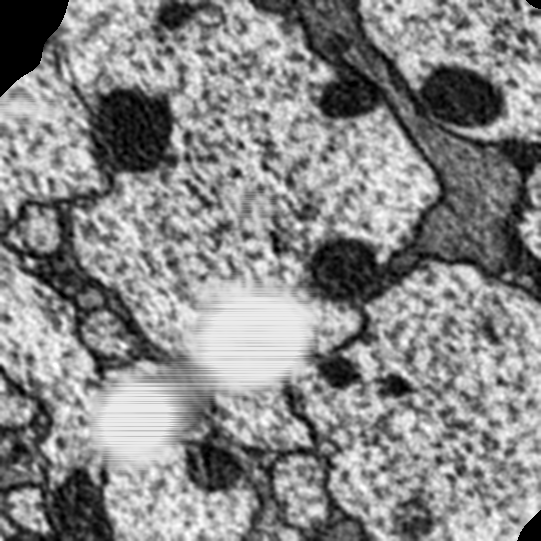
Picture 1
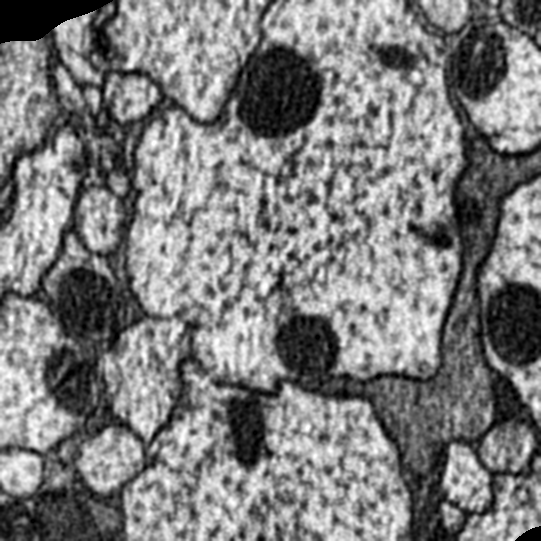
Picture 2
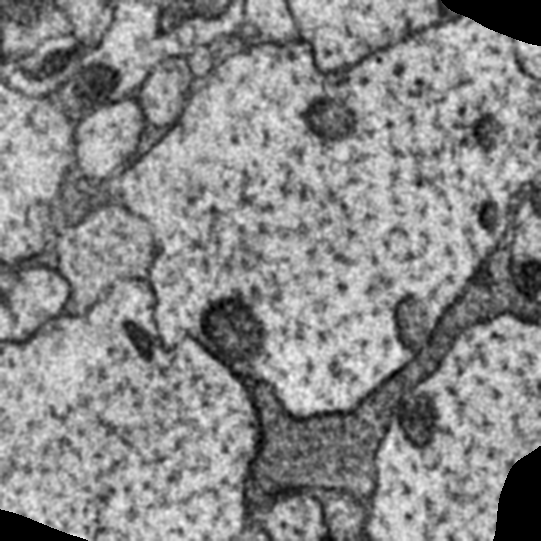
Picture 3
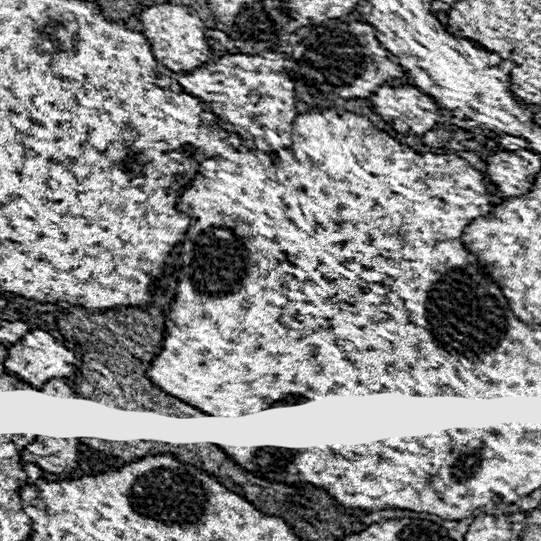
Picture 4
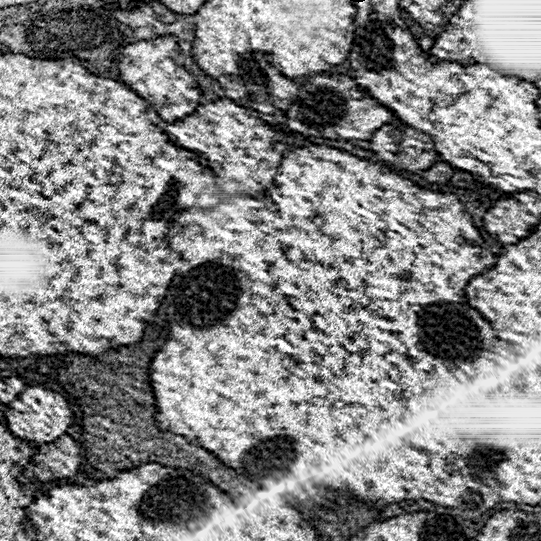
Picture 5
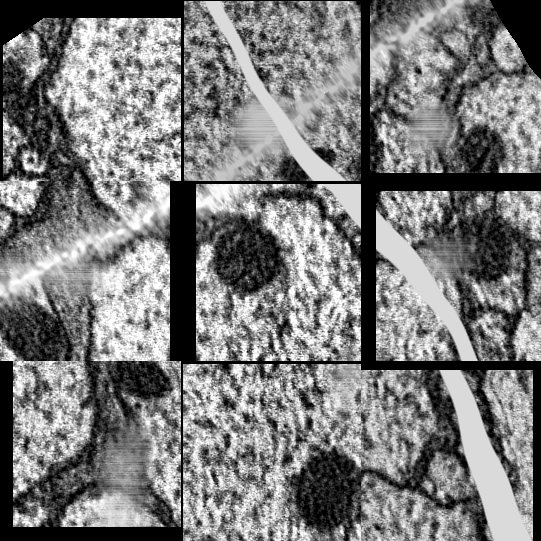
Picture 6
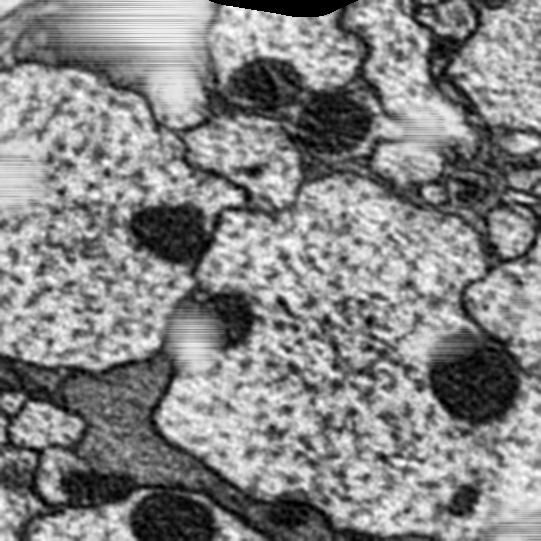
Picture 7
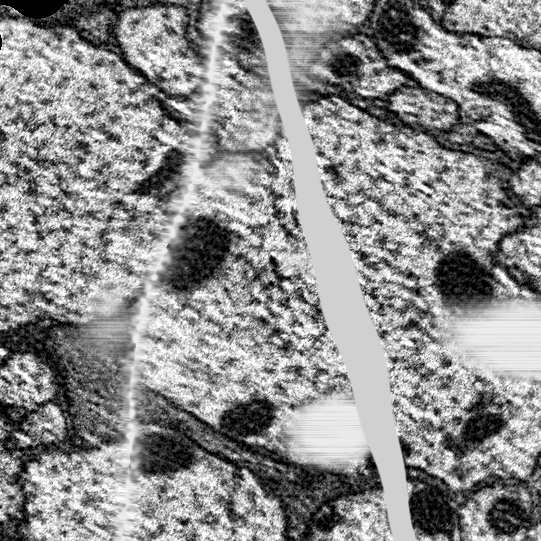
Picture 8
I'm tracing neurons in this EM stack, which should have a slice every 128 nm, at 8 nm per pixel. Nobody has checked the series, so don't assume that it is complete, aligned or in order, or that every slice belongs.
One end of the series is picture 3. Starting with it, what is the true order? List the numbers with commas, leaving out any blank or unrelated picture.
3, 8, 5, 6, 1, 4, 2, 7

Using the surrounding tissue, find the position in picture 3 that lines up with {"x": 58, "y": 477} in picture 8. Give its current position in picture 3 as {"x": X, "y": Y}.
{"x": 399, "y": 528}

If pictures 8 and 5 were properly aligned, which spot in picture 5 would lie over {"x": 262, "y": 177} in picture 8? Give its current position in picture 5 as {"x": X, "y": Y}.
{"x": 263, "y": 214}

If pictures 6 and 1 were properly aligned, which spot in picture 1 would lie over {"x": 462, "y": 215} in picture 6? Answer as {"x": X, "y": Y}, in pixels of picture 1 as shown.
{"x": 204, "y": 420}

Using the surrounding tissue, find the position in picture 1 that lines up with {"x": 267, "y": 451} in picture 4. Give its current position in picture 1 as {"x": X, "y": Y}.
{"x": 354, "y": 100}

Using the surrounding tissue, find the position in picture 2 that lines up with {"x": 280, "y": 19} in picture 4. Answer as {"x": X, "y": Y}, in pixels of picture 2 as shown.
{"x": 64, "y": 365}

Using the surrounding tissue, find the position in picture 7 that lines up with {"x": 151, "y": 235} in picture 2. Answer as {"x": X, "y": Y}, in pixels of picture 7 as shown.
{"x": 375, "y": 205}

